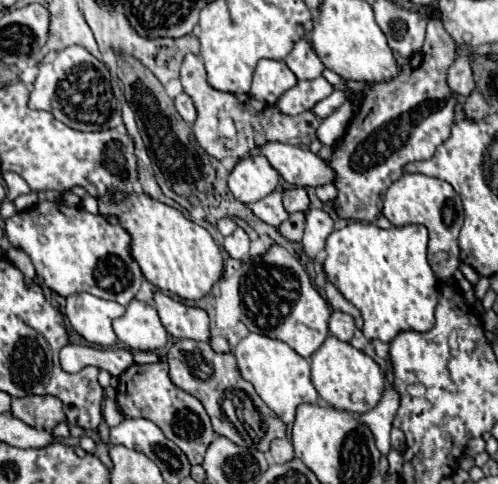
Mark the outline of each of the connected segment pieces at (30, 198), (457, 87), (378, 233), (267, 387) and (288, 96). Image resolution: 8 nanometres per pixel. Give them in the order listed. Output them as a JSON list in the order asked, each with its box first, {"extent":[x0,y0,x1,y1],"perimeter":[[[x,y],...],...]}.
[{"extent":[14,192,38,212],"perimeter":[[[32,192],[32,194],[22,194],[22,196],[18,196],[18,198],[14,200],[14,204],[16,204],[16,210],[18,210],[18,212],[32,208],[36,202],[38,202],[38,196],[36,196],[34,192]]]},{"extent":[446,56,474,96],"perimeter":[[[466,56],[454,60],[454,64],[448,68],[446,82],[448,82],[448,88],[450,88],[452,94],[468,96],[472,92],[472,88],[474,88],[472,70],[470,70],[470,62],[468,62]]]},{"extent":[326,222,438,344],"perimeter":[[[348,222],[326,240],[326,278],[352,302],[364,320],[364,336],[390,344],[400,332],[428,332],[434,326],[438,280],[426,260],[428,230],[418,224],[382,230],[374,224]]]},{"extent":[234,334,318,424],"perimeter":[[[248,334],[236,348],[234,356],[238,360],[238,370],[244,380],[248,380],[258,396],[278,414],[278,418],[286,424],[294,422],[296,408],[300,404],[316,404],[318,392],[310,380],[310,362],[298,356],[288,344],[280,340],[272,340],[260,334]]]},{"extent":[274,76,334,116],"perimeter":[[[322,76],[308,80],[308,82],[298,82],[290,90],[286,90],[274,106],[286,116],[296,116],[306,110],[312,110],[314,104],[320,102],[322,98],[330,96],[332,90],[334,88]]]}]

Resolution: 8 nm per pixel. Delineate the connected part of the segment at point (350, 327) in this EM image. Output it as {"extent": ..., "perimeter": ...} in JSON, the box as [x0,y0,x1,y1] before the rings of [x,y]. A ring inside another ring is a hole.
{"extent":[328,310,356,342],"perimeter":[[[334,310],[332,316],[330,316],[330,322],[328,322],[328,328],[330,328],[330,334],[336,336],[338,340],[350,342],[354,338],[354,328],[356,326],[354,326],[354,318],[350,314]]]}

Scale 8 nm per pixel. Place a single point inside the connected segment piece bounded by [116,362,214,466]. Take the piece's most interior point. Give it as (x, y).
(146, 390)

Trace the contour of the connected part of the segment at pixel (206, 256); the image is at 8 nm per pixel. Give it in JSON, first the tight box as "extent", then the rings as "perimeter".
{"extent":[98,194,224,302],"perimeter":[[[132,194],[128,200],[114,204],[110,196],[98,200],[100,214],[114,214],[120,218],[120,226],[132,236],[132,256],[138,262],[142,274],[162,292],[172,292],[182,300],[196,302],[212,292],[212,286],[222,278],[224,258],[210,232],[192,220],[188,220],[176,208],[170,208],[150,196]]]}

